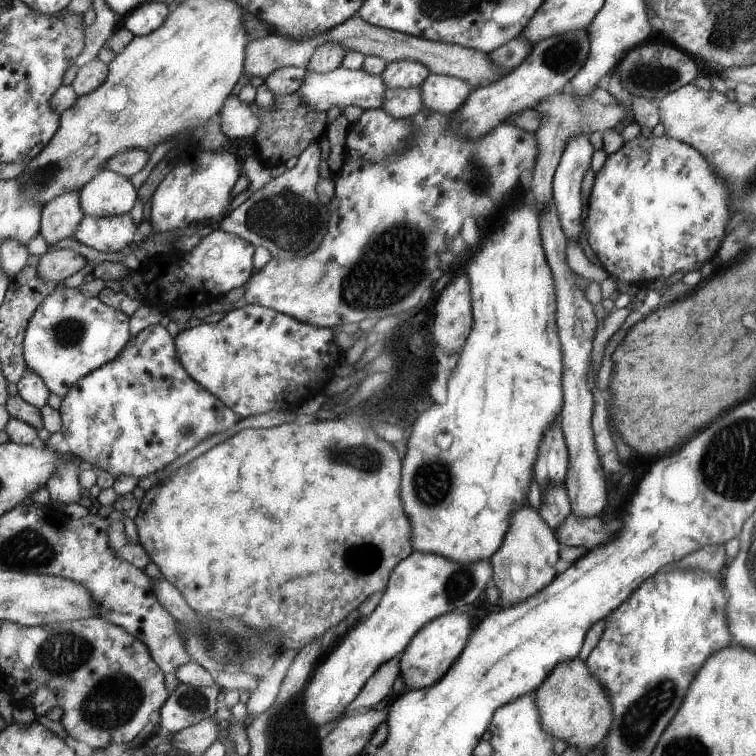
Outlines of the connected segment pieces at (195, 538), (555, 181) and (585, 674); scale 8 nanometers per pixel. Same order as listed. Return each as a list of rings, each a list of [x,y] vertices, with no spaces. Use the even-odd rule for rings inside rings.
[[[357,410],[345,418],[329,422],[315,422],[301,418],[277,428],[245,429],[206,450],[198,458],[183,464],[167,478],[151,486],[138,501],[139,508],[133,519],[138,533],[138,544],[147,552],[150,563],[157,565],[161,578],[169,582],[185,600],[185,603],[203,619],[223,621],[238,619],[257,635],[272,631],[280,641],[280,650],[294,650],[297,653],[309,642],[319,639],[323,633],[339,626],[351,611],[358,610],[371,594],[380,593],[387,587],[394,567],[414,553],[410,520],[401,508],[399,500],[399,466],[401,458],[397,450],[373,432],[373,420],[369,414]]]
[[[578,133],[571,136],[564,145],[556,170],[552,177],[552,204],[554,205],[558,222],[566,239],[578,241],[581,218],[580,185],[585,172],[591,167],[594,150],[589,142],[589,133]]]
[[[573,658],[559,664],[534,691],[534,702],[541,717],[542,730],[556,740],[565,740],[569,747],[589,753],[601,746],[613,722],[609,695],[590,674],[585,662]]]

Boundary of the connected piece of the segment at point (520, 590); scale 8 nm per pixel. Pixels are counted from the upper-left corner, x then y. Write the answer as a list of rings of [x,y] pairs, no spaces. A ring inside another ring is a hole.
[[[528,504],[519,508],[510,517],[510,529],[507,530],[502,545],[488,559],[490,566],[493,568],[490,582],[498,591],[496,609],[507,609],[518,605],[550,585],[557,576],[555,563],[558,560],[559,552],[563,548],[537,511],[533,510]]]

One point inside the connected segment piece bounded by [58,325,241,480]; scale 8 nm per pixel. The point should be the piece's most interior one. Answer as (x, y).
(132, 416)

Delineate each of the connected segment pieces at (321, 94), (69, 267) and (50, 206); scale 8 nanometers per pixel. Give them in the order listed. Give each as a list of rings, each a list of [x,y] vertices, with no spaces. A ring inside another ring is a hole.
[[[340,66],[324,74],[307,71],[305,81],[295,93],[300,94],[304,101],[303,105],[323,113],[330,107],[338,107],[343,110],[349,105],[357,106],[365,111],[381,108],[386,88],[386,84],[383,83],[379,74],[368,74],[362,69],[346,70]]]
[[[49,248],[38,261],[38,276],[55,284],[74,275],[86,265],[83,256],[73,250],[56,250]]]
[[[78,192],[63,193],[42,206],[39,234],[49,247],[61,239],[74,235],[83,216],[79,207]]]

